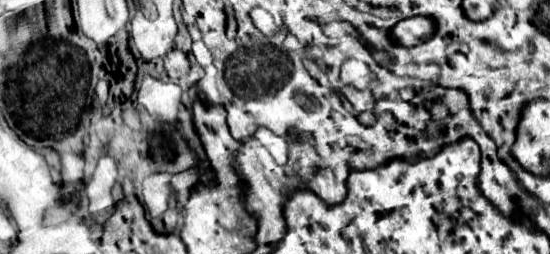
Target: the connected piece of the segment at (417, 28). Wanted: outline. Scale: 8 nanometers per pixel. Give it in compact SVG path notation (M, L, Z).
M413 16L407 20L401 20L397 26L389 30L389 36L399 46L415 46L425 40L429 40L435 32L435 24L427 16Z

